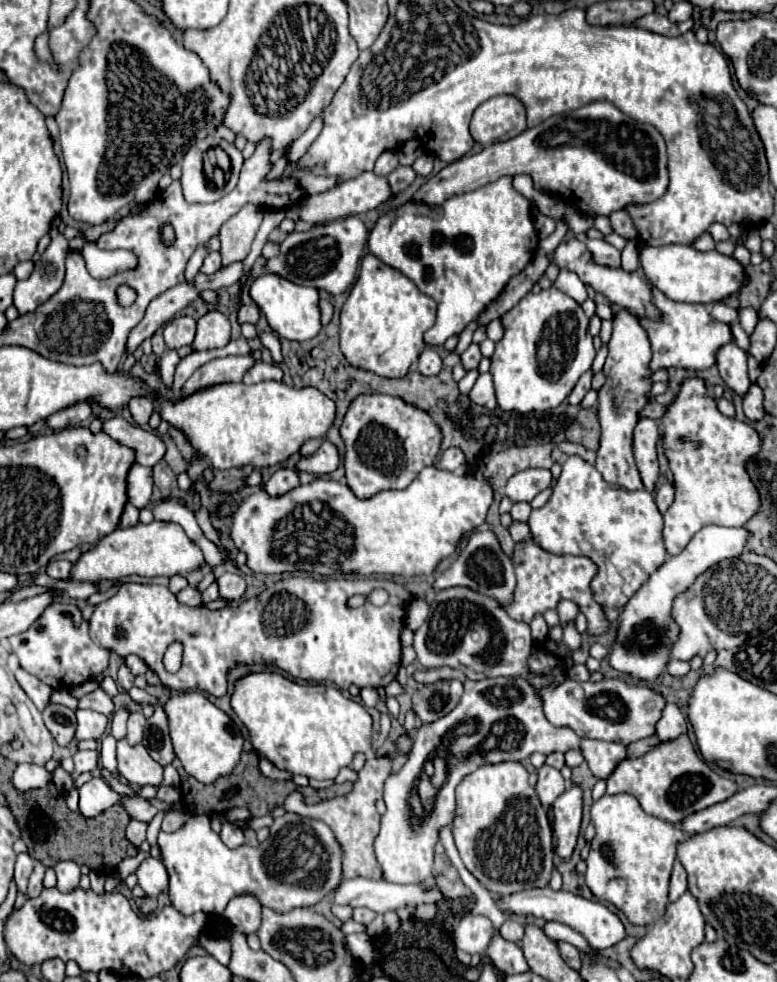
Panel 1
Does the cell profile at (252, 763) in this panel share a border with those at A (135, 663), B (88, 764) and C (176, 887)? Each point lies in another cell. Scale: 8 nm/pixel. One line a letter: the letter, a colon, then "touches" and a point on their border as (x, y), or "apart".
A: apart
B: apart
C: touches (201, 814)

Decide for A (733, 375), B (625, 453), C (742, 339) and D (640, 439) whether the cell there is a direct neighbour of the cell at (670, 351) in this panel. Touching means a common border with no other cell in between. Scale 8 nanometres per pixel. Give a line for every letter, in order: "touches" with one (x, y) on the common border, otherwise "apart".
A: touches (718, 349)
B: touches (649, 344)
C: touches (731, 332)
D: apart

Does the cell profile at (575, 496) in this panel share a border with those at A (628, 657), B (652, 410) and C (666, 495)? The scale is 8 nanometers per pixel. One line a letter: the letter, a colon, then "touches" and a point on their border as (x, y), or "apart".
A: touches (642, 584)
B: apart
C: touches (656, 503)

